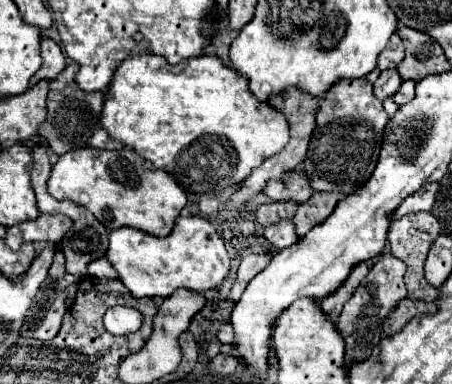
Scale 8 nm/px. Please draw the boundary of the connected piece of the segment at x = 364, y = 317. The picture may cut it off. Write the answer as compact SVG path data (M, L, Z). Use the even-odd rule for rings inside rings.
M383 254L375 266L369 270L365 284L355 290L351 300L343 306L343 312L337 320L337 330L343 334L345 340L345 364L347 368L353 362L367 360L373 352L373 346L379 344L381 340L381 324L391 314L393 306L401 302L401 298L407 296L407 288L403 282L405 276L405 264L399 258L393 258L391 254Z

